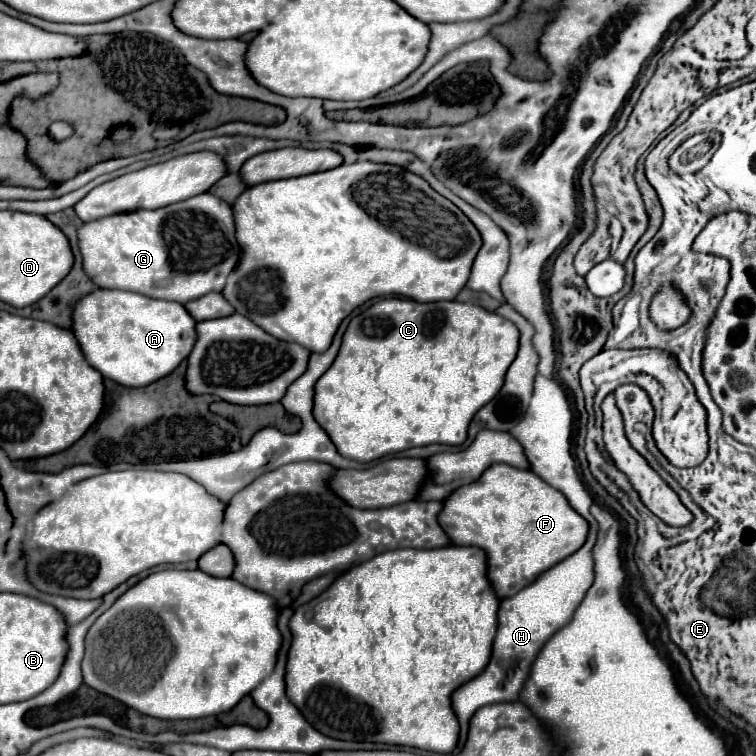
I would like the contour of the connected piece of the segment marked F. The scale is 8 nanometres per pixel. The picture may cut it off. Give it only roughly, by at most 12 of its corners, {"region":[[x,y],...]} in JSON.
{"region":[[488,467],[444,501],[500,599],[590,531],[532,471]]}

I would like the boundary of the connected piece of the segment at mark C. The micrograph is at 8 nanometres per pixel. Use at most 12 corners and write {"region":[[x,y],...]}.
{"region":[[474,303],[350,321],[314,419],[362,463],[460,445],[520,333]]}

